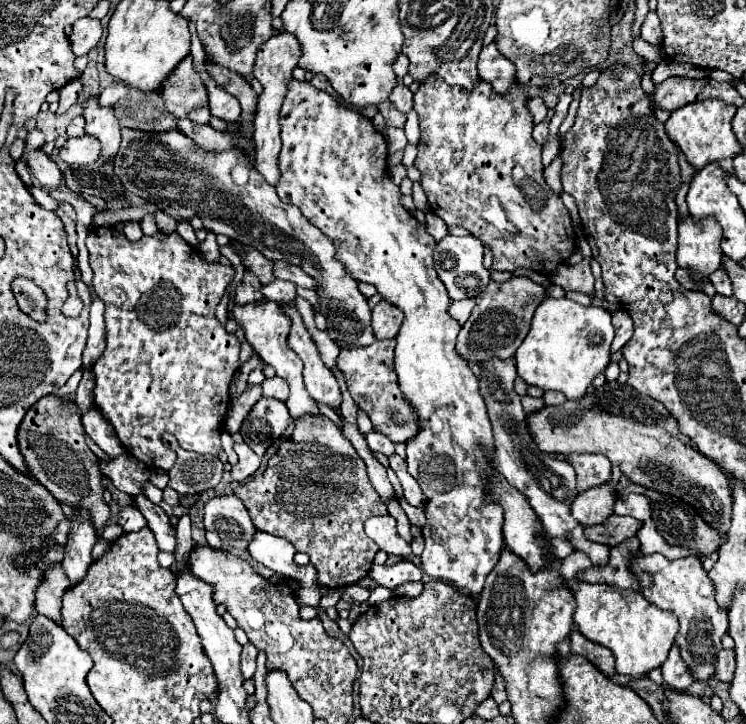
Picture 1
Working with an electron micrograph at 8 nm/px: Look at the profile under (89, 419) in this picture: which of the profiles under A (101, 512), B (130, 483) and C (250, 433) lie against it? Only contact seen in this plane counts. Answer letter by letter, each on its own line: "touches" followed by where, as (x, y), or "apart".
A: touches (82, 425)
B: touches (116, 458)
C: apart

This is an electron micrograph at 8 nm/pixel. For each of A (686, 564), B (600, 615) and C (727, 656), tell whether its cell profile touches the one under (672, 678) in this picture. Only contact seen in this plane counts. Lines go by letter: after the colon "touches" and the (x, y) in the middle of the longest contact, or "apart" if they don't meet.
A: touches (684, 661)
B: touches (667, 654)
C: apart

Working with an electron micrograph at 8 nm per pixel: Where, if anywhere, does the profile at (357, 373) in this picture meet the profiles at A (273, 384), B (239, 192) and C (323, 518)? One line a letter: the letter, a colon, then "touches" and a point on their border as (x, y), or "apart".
A: apart
B: touches (358, 347)
C: apart

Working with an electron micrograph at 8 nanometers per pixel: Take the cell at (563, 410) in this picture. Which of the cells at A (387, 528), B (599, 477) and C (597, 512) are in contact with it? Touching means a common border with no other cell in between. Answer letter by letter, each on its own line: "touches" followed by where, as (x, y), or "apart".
A: apart
B: touches (591, 453)
C: touches (619, 468)

